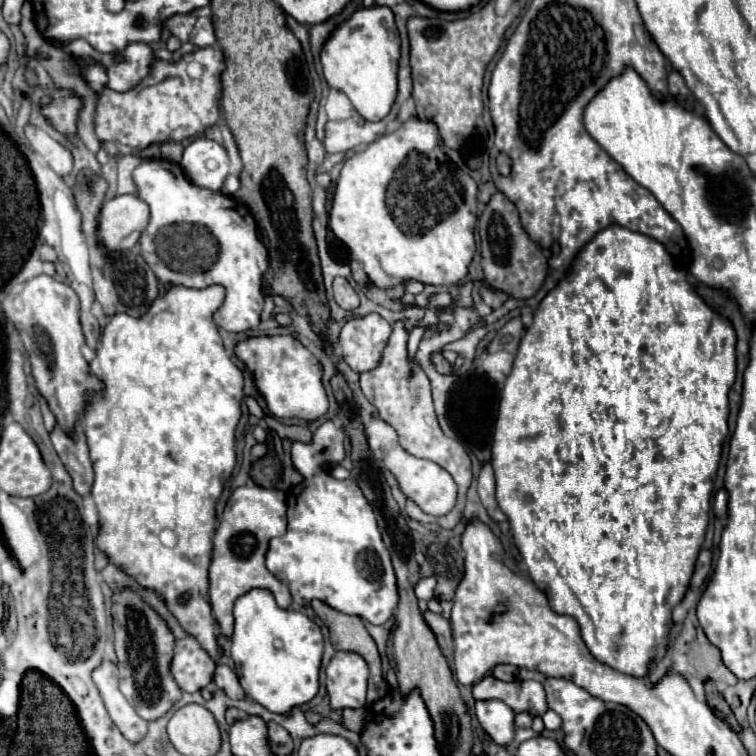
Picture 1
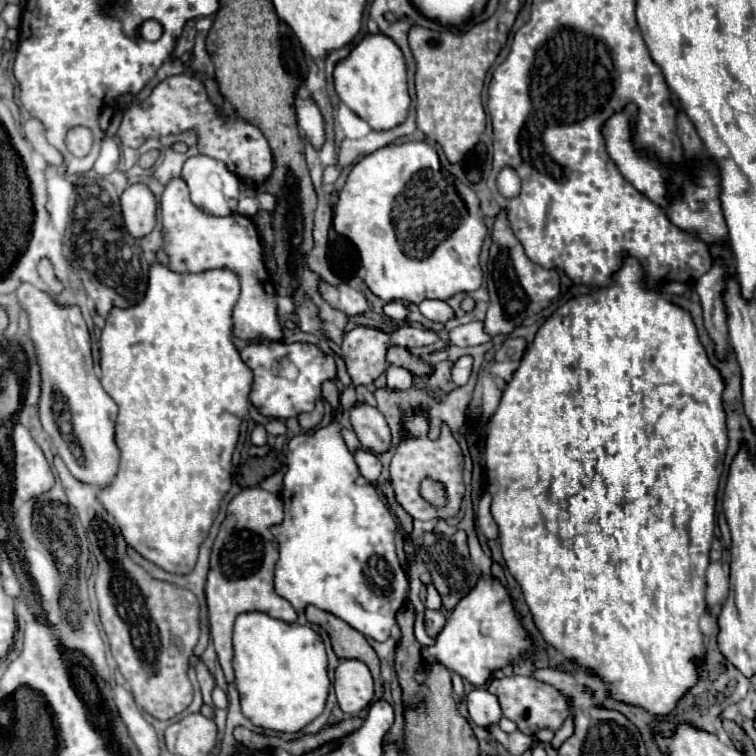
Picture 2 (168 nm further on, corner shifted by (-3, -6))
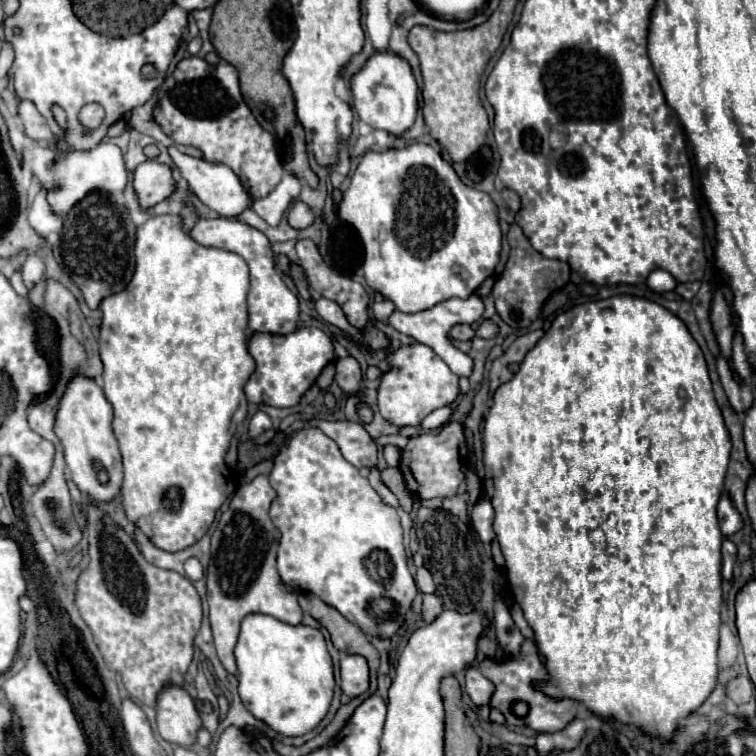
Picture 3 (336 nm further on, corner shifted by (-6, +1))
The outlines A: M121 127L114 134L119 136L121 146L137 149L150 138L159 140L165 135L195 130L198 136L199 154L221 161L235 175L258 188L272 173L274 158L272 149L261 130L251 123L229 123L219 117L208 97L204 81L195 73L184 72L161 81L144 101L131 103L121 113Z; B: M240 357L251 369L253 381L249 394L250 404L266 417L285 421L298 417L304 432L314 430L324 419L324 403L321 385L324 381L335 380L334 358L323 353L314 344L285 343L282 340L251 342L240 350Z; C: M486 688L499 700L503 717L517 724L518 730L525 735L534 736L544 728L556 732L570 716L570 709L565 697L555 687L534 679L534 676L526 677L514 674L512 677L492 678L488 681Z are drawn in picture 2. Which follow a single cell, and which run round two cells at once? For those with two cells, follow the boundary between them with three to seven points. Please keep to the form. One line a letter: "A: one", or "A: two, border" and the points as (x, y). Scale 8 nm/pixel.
A: one
B: two, border (321, 400), (311, 410), (301, 412), (297, 416)
C: one

